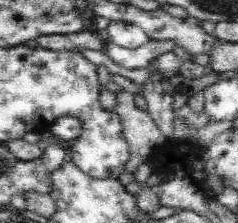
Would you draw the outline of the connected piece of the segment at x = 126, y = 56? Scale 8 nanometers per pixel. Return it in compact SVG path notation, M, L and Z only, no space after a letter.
M150 39L145 45L141 45L135 49L123 48L108 41L104 51L115 63L127 69L141 69L141 67L147 67L159 55L171 51L175 46L176 43L170 39Z

